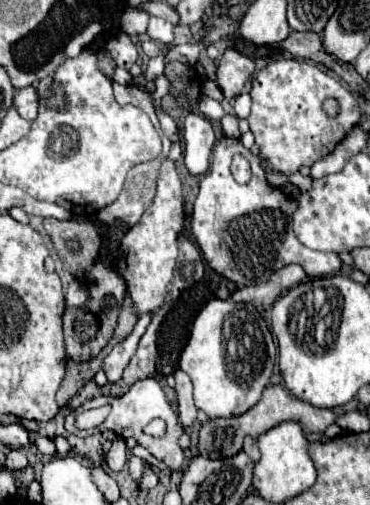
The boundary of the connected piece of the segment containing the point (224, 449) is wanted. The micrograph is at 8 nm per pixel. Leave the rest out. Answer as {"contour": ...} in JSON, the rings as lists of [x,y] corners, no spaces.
{"contour":[[[267,386],[263,390],[263,398],[245,414],[241,416],[231,416],[231,418],[213,418],[207,420],[201,430],[199,430],[199,442],[197,442],[197,452],[203,458],[211,458],[211,460],[221,460],[221,458],[233,458],[235,454],[239,454],[243,450],[243,438],[247,434],[251,436],[261,436],[263,432],[267,432],[269,428],[277,426],[279,422],[285,420],[297,420],[303,422],[303,430],[307,430],[309,434],[313,432],[325,432],[327,426],[331,426],[335,422],[335,412],[333,410],[321,410],[315,408],[299,398],[295,398],[293,394],[289,394],[283,386]]]}

